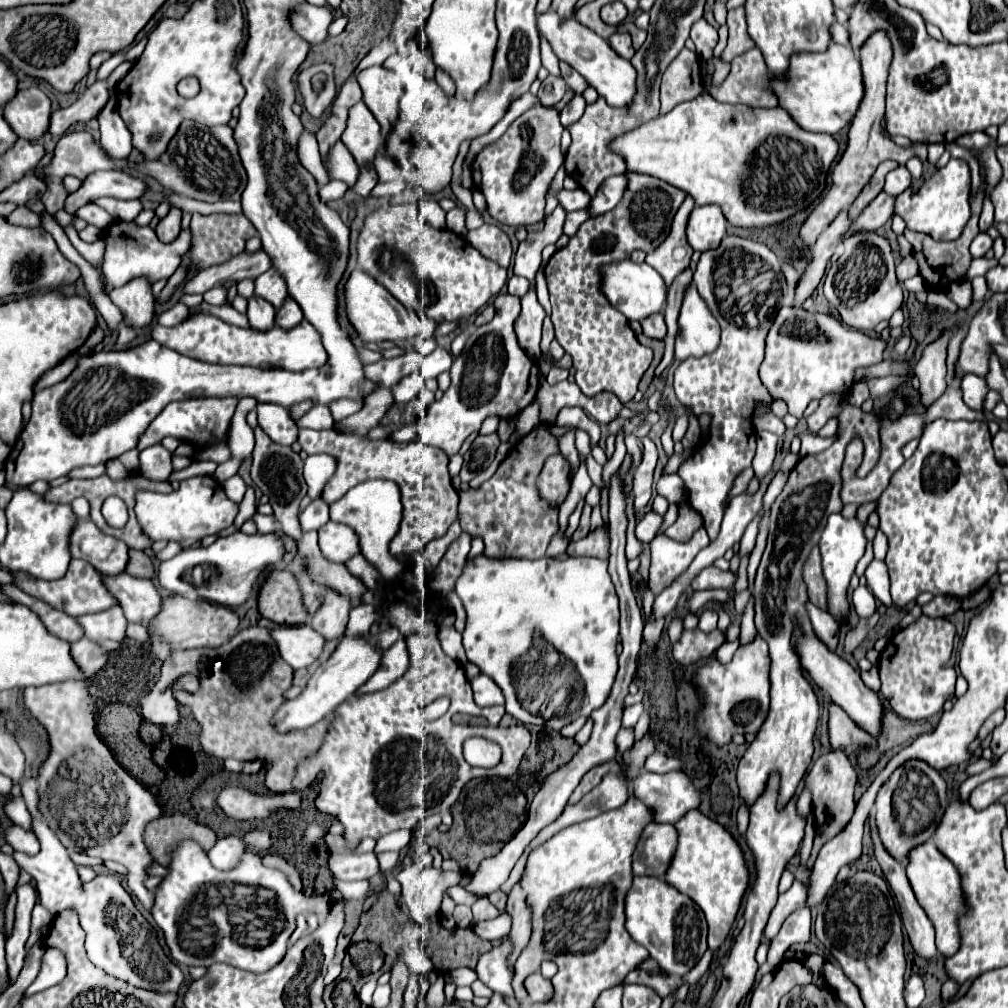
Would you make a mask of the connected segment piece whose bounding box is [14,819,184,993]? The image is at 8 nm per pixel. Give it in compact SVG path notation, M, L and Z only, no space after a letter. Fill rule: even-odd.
M34 819L32 823L42 843L42 851L36 857L14 853L14 859L36 881L38 903L42 903L52 915L58 915L66 909L78 913L80 925L86 931L86 951L96 967L142 989L152 989L160 993L178 993L184 983L182 969L166 957L164 949L156 939L156 931L134 907L132 897L122 887L116 874L98 875L94 881L84 883L78 877L76 865L68 857L66 847L58 841L54 831L50 831L48 823L38 819Z

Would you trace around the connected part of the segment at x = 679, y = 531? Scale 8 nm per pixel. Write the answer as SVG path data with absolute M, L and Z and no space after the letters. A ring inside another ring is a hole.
M680 501L680 515L676 523L670 525L664 533L676 541L688 541L694 535L694 531L698 531L698 527L702 525L704 521L698 515L698 511L694 511L694 507L690 507L686 501Z

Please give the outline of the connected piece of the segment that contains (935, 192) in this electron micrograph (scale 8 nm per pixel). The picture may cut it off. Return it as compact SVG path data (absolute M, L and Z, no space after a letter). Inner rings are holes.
M954 159L946 167L938 169L912 197L898 195L896 215L900 215L906 221L906 225L912 223L910 217L916 217L916 223L920 223L924 217L934 217L934 227L930 231L920 231L920 233L928 233L934 239L950 241L962 233L966 221L970 219L968 199L970 199L970 167L964 159Z

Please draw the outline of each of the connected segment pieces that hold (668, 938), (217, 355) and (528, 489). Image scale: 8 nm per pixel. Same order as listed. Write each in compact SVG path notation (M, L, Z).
M634 877L634 885L626 895L626 929L636 943L648 949L650 957L656 959L664 971L676 977L682 977L688 971L692 971L696 963L702 959L704 951L708 949L706 945L708 925L706 925L702 909L688 895L680 893L676 887L670 887L670 883L658 877Z
M194 315L188 317L184 323L176 325L176 327L160 327L156 325L152 329L152 337L154 341L158 341L160 345L174 349L186 357L194 357L198 361L206 361L206 363L220 365L252 365L252 367L280 367L280 369L288 369L288 371L306 371L312 367L322 367L327 361L327 353L322 345L322 337L316 333L314 325L306 323L306 319L302 323L298 323L294 329L284 331L284 329L270 329L264 333L252 331L252 329L244 329L244 327L236 327L230 325L218 317L212 315Z
M546 423L538 425L530 435L524 435L508 453L508 457L500 463L494 477L482 483L478 489L460 491L460 525L472 537L480 537L486 545L488 557L516 557L516 559L542 559L550 539L558 533L558 507L550 507L546 499L540 497L538 491L538 475L550 455L558 451L558 437L550 433Z

